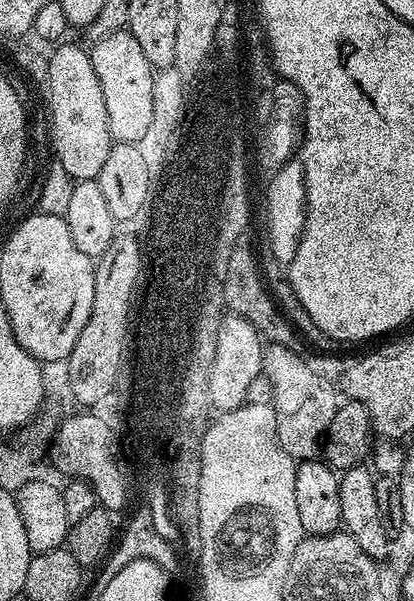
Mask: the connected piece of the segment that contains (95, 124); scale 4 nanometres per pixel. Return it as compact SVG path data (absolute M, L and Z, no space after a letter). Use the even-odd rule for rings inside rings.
M63 41L54 48L46 60L48 87L55 110L56 147L63 164L71 171L75 181L98 180L101 168L109 158L113 146L109 129L109 113L105 113L105 97L101 94L101 81L93 70L88 48Z

